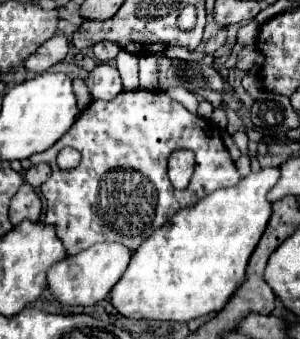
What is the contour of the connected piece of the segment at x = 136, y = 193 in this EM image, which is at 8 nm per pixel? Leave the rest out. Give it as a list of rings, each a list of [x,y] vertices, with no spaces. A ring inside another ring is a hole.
[[[134,90],[120,92],[114,100],[94,100],[90,106],[78,116],[72,128],[46,152],[38,152],[30,156],[32,164],[46,162],[52,168],[52,176],[40,186],[42,196],[46,198],[46,224],[54,224],[58,230],[58,238],[64,242],[66,252],[70,256],[98,244],[98,242],[122,242],[130,250],[136,250],[156,228],[168,222],[178,210],[190,208],[208,194],[218,188],[228,188],[238,184],[240,174],[220,138],[220,128],[198,114],[188,112],[182,104],[168,98],[158,90]],[[72,146],[80,150],[82,162],[74,170],[60,170],[56,166],[56,154],[64,148]],[[176,148],[188,148],[196,154],[194,174],[190,178],[188,188],[176,190],[168,178],[168,156]]]

